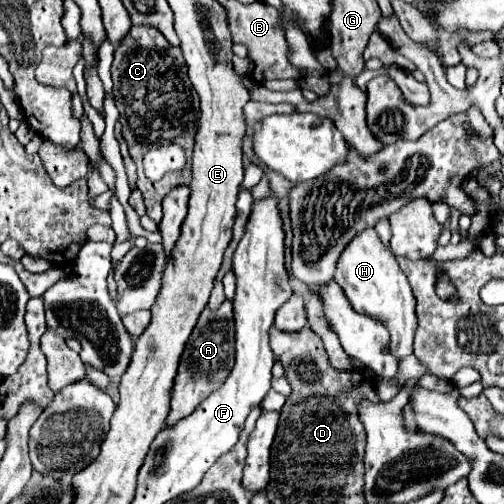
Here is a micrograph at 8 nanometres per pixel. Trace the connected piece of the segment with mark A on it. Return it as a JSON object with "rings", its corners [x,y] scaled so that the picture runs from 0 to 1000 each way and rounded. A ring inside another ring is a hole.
{"rings":[[[444,597],[444,605],[433,617],[417,617],[413,609],[401,617],[389,653],[381,657],[369,692],[361,700],[361,716],[353,728],[353,744],[345,748],[345,768],[341,768],[341,800],[337,800],[337,819],[329,831],[329,847],[341,847],[349,835],[373,827],[421,772],[433,772],[452,740],[460,736],[464,724],[464,629],[460,629],[460,601]]]}

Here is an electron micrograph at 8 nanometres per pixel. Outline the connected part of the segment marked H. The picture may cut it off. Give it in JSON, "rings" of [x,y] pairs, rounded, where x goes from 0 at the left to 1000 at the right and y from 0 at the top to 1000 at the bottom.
{"rings":[[[722,454],[710,462],[679,498],[663,558],[683,573],[687,589],[698,597],[698,609],[718,621],[758,637],[774,657],[774,700],[792,714],[819,700],[821,657],[825,657],[825,617],[821,617],[821,585],[810,565],[806,546],[790,530],[782,502],[754,478],[742,454]]]}

